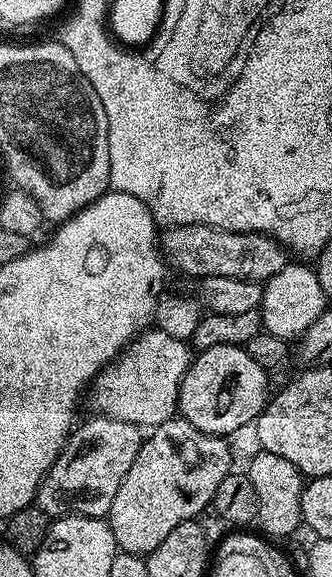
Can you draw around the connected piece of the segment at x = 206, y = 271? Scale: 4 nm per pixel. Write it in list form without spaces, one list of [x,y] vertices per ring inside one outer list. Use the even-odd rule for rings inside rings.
[[[170,226],[160,235],[159,250],[166,263],[181,274],[200,280],[211,276],[231,276],[239,280],[266,283],[287,264],[287,251],[281,243],[266,234],[237,234],[234,230],[217,230],[214,226]]]

